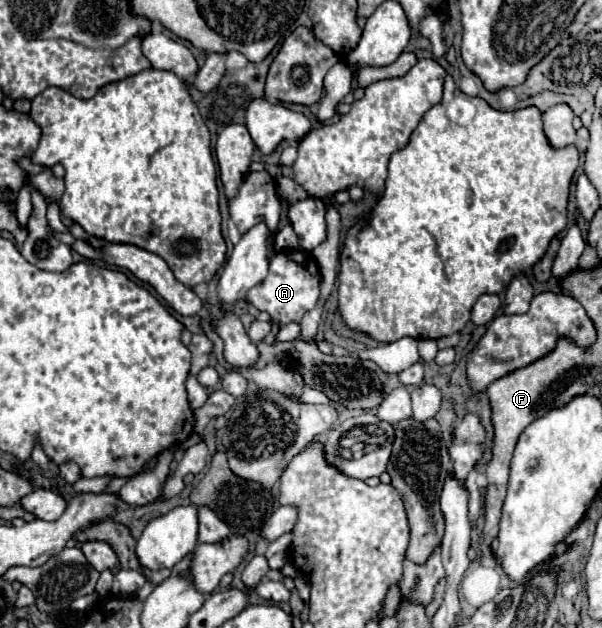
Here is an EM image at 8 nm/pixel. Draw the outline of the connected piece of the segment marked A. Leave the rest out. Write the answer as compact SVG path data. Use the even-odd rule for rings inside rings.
M305 251L277 253L271 259L269 275L247 293L247 301L253 303L259 311L267 311L273 321L281 323L281 327L291 321L301 321L303 315L315 307L317 299L319 299L319 267L313 255Z

